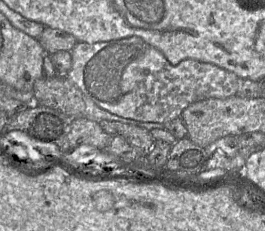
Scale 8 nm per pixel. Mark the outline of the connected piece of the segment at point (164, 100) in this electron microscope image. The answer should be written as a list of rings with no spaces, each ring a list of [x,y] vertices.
[[[140,37],[93,44],[78,42],[71,54],[72,67],[66,75],[68,80],[102,109],[127,119],[165,124],[181,117],[183,111],[194,102],[209,98],[229,98],[235,96],[239,89],[240,78],[234,73],[194,59],[171,65],[161,51]]]

